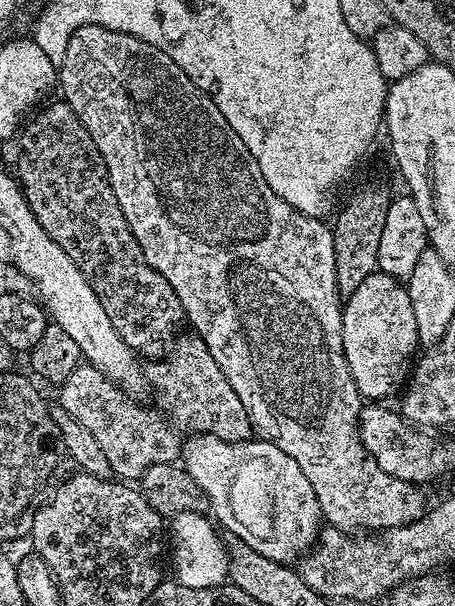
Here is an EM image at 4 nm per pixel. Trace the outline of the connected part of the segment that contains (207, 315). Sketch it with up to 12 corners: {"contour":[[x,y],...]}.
{"contour":[[162,49],[58,66],[146,257],[325,524],[426,512],[360,439],[334,237]]}

